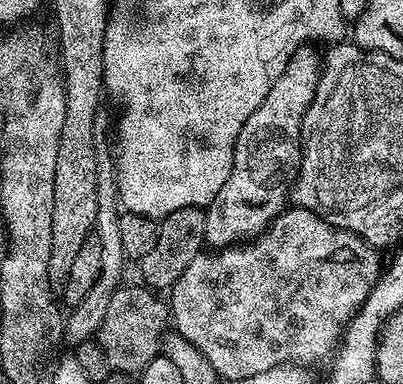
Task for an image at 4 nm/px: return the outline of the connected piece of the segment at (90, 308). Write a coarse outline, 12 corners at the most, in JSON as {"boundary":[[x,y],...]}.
{"boundary":[[93,117],[101,272],[73,303],[64,342],[76,348],[97,335],[122,285],[117,167],[107,150],[112,118]]}

